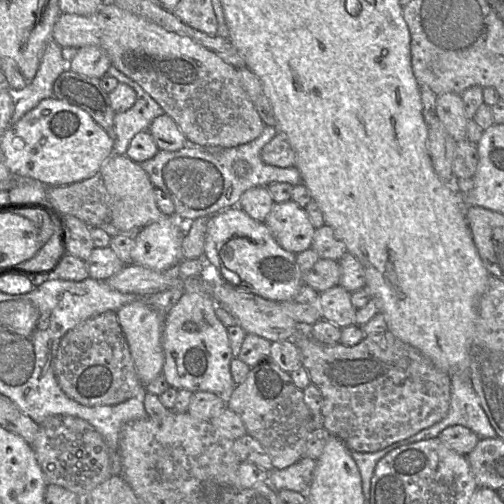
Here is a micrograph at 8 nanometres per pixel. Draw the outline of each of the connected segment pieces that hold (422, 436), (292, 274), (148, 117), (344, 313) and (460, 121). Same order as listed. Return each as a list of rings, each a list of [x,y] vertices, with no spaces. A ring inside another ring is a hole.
[[[468,372],[451,374],[451,402],[447,415],[431,427],[401,440],[391,447],[391,451],[413,442],[438,437],[445,428],[453,425],[467,427],[480,439],[497,437],[472,387]]]
[[[239,206],[227,208],[209,218],[203,258],[207,274],[264,299],[289,301],[304,285],[296,254],[283,249],[264,222],[256,221]]]
[[[115,66],[107,69],[106,75],[125,83],[136,92],[135,104],[125,112],[117,113],[114,117],[113,153],[125,155],[133,137],[147,131],[152,121],[165,112],[160,105],[134,80],[123,74]]]
[[[336,285],[319,295],[322,319],[340,328],[355,325],[356,309],[351,303],[351,293],[341,285]]]
[[[442,93],[437,95],[436,114],[456,142],[467,138],[469,119],[466,117],[460,94]]]

